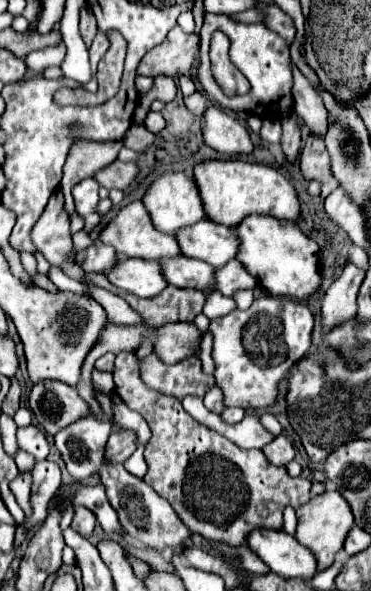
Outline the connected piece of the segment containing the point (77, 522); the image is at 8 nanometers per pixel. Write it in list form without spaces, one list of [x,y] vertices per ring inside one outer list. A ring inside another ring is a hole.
[[[73,506],[73,510],[75,510],[75,516],[71,522],[71,528],[83,536],[89,536],[95,528],[95,514],[91,514],[91,510],[81,508],[81,506]]]

